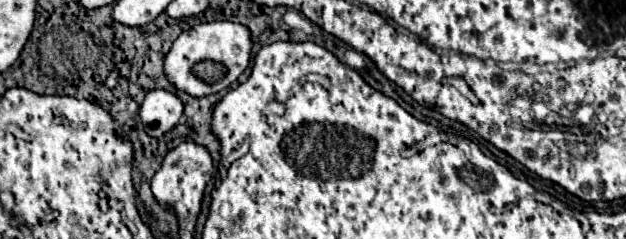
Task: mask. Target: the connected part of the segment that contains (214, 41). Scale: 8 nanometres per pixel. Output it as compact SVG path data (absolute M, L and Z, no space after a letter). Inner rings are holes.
M204 22L198 24L186 32L182 32L174 42L170 52L164 58L164 74L166 78L182 92L194 96L194 98L204 98L210 94L218 94L220 90L228 88L232 82L236 82L236 78L248 68L250 62L250 50L252 50L252 40L250 40L250 32L246 26L242 24L234 24L234 22ZM200 60L214 60L226 66L226 76L214 84L214 86L206 86L204 82L198 82L192 76L192 66Z

